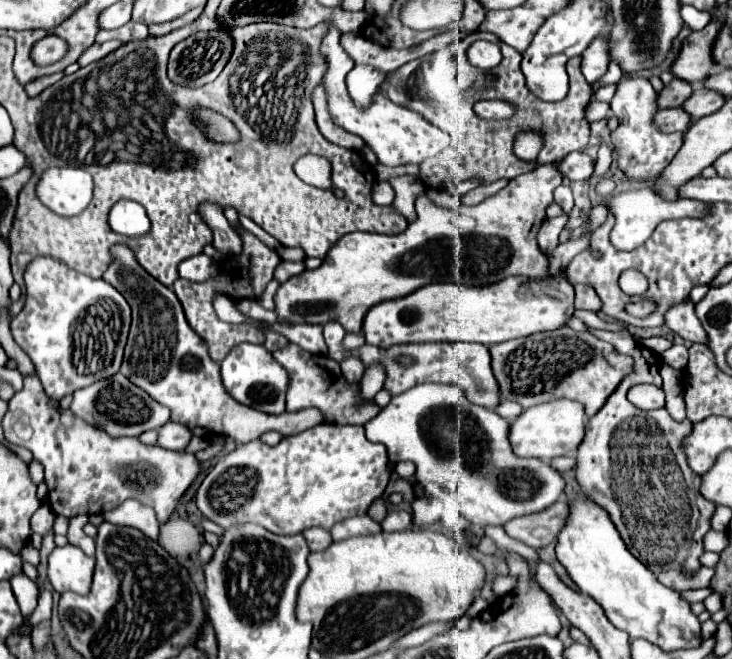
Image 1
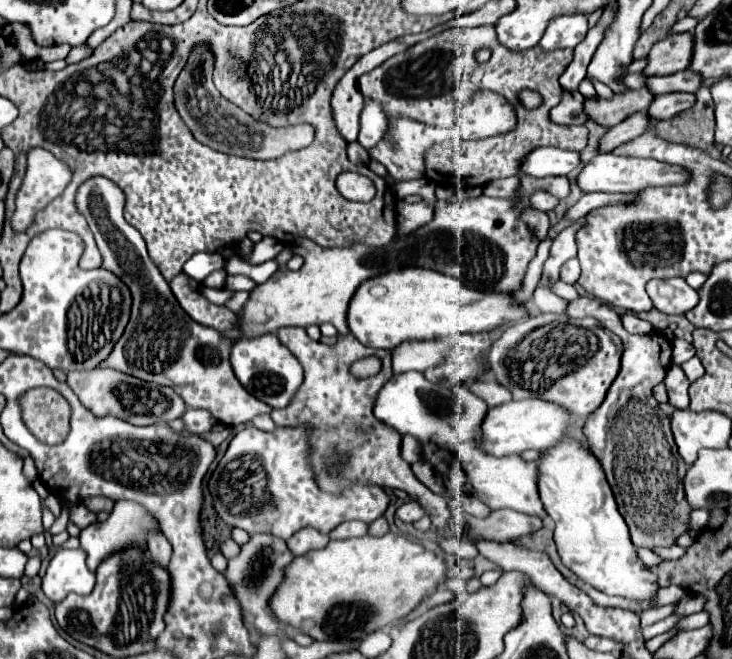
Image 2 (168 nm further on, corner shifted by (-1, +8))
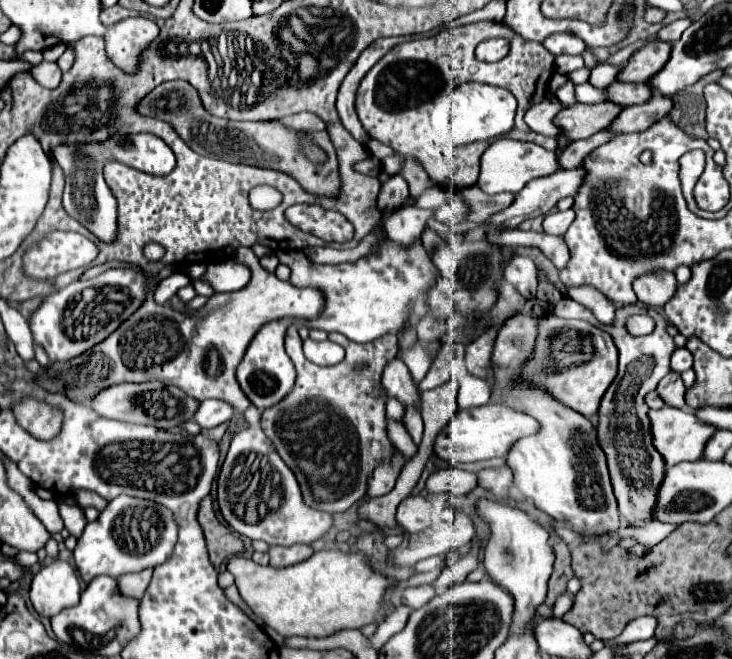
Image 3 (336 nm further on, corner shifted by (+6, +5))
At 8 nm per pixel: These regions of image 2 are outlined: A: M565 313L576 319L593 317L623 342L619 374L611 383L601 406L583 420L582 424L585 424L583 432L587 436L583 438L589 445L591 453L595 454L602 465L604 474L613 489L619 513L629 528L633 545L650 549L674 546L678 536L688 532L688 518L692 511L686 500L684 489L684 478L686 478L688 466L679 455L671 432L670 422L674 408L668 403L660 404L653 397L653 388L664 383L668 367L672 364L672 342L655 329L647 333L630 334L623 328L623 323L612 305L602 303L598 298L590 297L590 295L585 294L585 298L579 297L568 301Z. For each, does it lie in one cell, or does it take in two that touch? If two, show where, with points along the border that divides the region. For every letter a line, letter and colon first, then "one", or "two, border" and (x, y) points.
A: one

